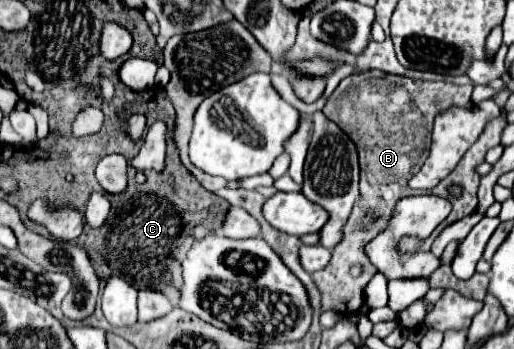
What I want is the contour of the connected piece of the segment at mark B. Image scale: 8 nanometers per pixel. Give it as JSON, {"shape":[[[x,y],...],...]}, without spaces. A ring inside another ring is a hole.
{"shape":[[[364,71],[342,79],[336,91],[328,97],[322,113],[352,137],[360,153],[360,201],[356,203],[348,225],[344,225],[344,241],[340,241],[336,251],[332,251],[332,261],[324,271],[312,275],[322,291],[322,309],[350,315],[362,307],[364,287],[374,273],[372,263],[362,253],[362,245],[378,235],[386,225],[396,199],[412,195],[408,179],[428,157],[436,109],[446,109],[448,105],[470,107],[470,91],[470,85],[460,87],[442,81],[398,77],[384,71]],[[352,265],[360,265],[362,273],[358,277],[352,277]]]}

